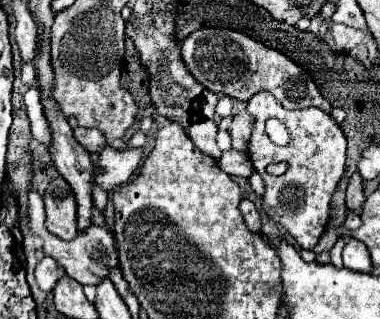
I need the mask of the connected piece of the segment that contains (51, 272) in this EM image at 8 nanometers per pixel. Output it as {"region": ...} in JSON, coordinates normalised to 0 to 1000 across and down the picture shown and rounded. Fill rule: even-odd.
{"region":[[[118,803],[118,809],[97,828],[97,840],[92,840],[97,890],[103,890],[103,903],[118,909],[118,915],[134,915],[134,909],[145,903],[150,878],[166,871],[166,859],[171,859],[171,846],[166,846],[134,803]]]}

